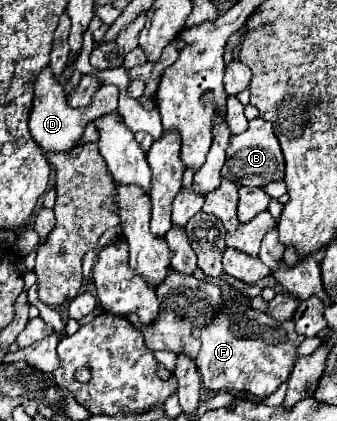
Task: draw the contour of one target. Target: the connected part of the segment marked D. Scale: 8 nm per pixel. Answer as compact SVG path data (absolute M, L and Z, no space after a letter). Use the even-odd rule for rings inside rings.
M45 66L43 72L39 72L37 80L35 80L35 98L33 98L33 108L29 114L29 132L33 136L33 140L43 148L43 150L51 150L51 152L67 152L73 146L77 146L77 142L83 136L85 126L99 118L101 114L107 112L115 112L115 110L105 110L105 102L115 102L117 100L117 86L113 84L105 84L97 90L95 100L89 108L85 110L75 110L71 106L67 106L65 94L63 94L63 86L55 80L55 76L51 74L51 68Z

